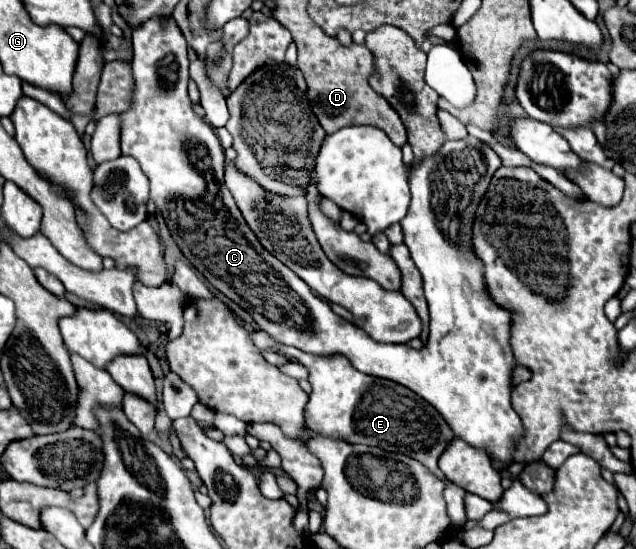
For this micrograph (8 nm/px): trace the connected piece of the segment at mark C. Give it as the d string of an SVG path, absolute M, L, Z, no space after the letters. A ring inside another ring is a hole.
M151 17L151 21L147 21L139 31L133 31L133 75L133 105L129 111L121 113L121 153L139 161L143 173L151 181L151 199L163 213L175 243L193 263L193 267L199 269L203 277L225 297L241 305L257 321L257 325L277 341L315 355L341 353L361 373L391 379L409 387L445 417L457 437L509 467L523 437L521 419L511 405L513 369L517 365L509 343L511 311L495 305L491 295L487 295L483 261L475 257L475 249L471 247L475 209L479 207L493 173L501 167L501 159L495 155L495 151L475 137L467 137L463 141L445 141L437 155L413 165L409 171L411 205L407 215L401 219L401 227L405 245L409 247L411 257L425 281L425 297L431 311L431 337L423 349L413 349L407 343L377 343L363 329L357 329L357 325L335 315L331 305L317 297L299 275L263 249L247 221L243 221L231 191L225 187L223 147L215 131L191 109L191 99L187 95L187 43L183 33L179 33L179 25L175 25L171 17L167 17L167 21Z

